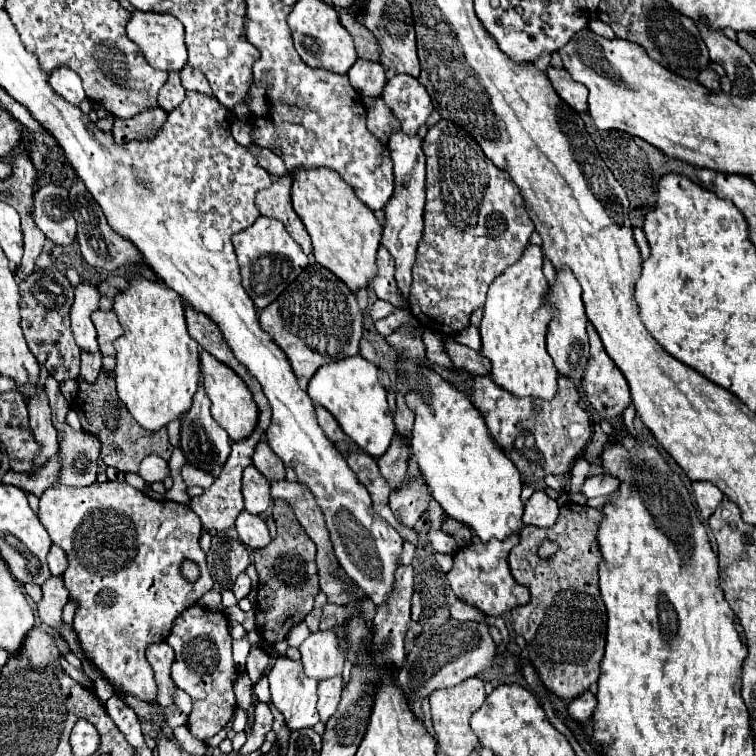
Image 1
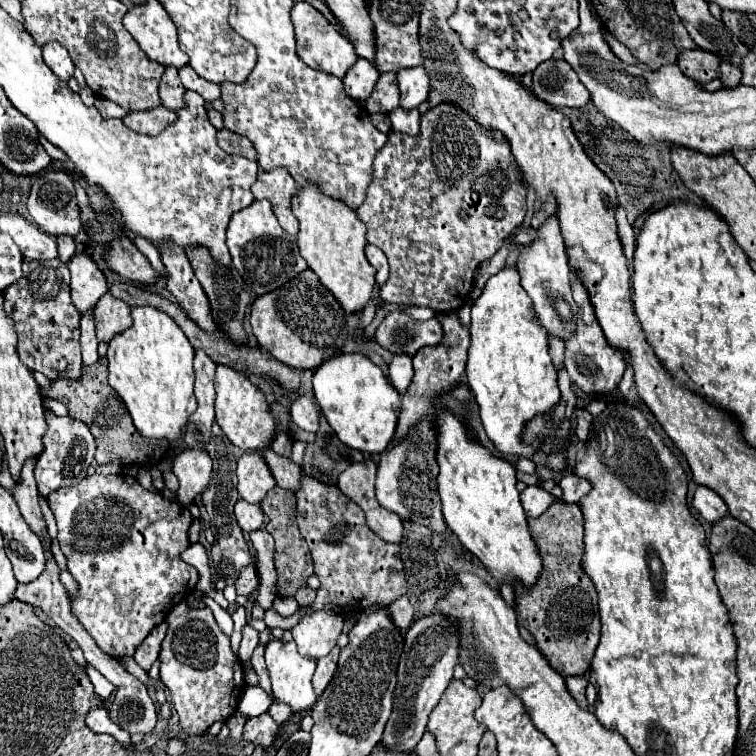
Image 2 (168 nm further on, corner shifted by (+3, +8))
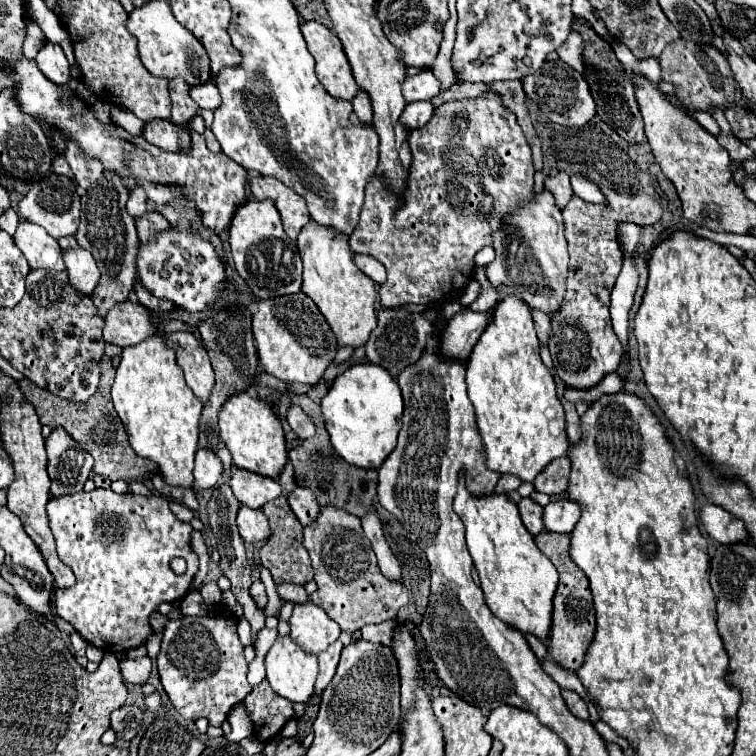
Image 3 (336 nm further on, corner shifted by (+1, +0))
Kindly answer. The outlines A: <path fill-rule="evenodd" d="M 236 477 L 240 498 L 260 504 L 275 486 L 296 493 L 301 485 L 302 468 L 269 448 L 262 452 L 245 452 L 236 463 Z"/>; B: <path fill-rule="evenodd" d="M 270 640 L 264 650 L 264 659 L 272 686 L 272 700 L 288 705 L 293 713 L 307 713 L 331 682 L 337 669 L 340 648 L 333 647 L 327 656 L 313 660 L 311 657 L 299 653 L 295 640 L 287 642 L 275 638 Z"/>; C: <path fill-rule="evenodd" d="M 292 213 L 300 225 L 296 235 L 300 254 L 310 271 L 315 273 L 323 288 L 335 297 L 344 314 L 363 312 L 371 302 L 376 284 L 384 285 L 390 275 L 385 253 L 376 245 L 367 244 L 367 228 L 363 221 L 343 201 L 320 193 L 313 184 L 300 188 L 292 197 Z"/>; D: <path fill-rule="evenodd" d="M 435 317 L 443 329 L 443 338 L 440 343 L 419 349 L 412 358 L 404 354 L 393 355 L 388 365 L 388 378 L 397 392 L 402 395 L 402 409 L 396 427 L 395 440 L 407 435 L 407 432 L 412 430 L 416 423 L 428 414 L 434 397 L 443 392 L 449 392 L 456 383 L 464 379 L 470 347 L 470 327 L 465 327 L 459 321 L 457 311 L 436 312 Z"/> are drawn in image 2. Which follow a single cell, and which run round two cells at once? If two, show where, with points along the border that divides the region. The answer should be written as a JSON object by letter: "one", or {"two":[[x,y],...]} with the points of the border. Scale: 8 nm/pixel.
{"A":{"two":[[262,452],[261,454],[276,485]]},"B":{"two":[[316,660],[311,683],[317,696]]},"C":{"two":[[367,244],[363,250],[364,257],[375,269],[376,283]]},"D":{"two":[[412,358],[412,379],[402,396]]}}

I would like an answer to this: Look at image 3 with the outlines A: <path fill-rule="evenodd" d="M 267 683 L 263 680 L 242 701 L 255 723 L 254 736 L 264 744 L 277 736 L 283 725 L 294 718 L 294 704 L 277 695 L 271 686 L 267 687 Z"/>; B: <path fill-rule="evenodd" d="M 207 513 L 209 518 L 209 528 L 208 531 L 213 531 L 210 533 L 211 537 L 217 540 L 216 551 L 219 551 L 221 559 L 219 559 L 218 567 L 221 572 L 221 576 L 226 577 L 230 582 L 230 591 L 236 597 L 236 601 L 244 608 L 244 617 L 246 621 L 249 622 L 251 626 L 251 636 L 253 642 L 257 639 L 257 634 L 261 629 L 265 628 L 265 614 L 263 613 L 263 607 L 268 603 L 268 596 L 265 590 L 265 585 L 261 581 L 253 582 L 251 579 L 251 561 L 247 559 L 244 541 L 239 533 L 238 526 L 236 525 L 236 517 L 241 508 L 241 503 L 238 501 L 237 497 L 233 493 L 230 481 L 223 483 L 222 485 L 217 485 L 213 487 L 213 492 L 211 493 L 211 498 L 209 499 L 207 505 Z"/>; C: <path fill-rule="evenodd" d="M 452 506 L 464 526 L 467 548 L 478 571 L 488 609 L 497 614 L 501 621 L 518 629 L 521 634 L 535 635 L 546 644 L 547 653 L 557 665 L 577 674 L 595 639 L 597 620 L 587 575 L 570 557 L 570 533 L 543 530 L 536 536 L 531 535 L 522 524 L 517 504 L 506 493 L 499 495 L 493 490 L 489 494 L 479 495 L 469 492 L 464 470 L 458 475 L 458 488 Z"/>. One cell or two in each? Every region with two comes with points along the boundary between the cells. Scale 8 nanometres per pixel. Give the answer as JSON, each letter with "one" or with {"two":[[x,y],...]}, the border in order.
{"A":"one","B":{"two":[[254,582],[249,588],[250,597],[261,609]]},"C":{"two":[[534,536],[534,543],[548,557],[558,574],[545,642]]}}

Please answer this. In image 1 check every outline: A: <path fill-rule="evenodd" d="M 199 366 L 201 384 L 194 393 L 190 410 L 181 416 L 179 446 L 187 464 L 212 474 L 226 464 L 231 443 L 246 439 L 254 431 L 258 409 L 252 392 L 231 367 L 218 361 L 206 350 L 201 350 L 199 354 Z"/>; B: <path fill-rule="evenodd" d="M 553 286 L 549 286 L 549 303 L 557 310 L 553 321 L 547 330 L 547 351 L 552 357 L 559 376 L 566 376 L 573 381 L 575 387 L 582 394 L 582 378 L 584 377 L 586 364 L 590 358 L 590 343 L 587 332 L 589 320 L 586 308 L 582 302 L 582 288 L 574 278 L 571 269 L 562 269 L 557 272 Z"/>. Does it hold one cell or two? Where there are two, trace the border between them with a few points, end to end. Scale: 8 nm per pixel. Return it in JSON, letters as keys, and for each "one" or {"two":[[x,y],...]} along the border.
{"A":{"two":[[202,383],[204,392],[210,402],[209,408],[212,419],[233,441]]},"B":"one"}

